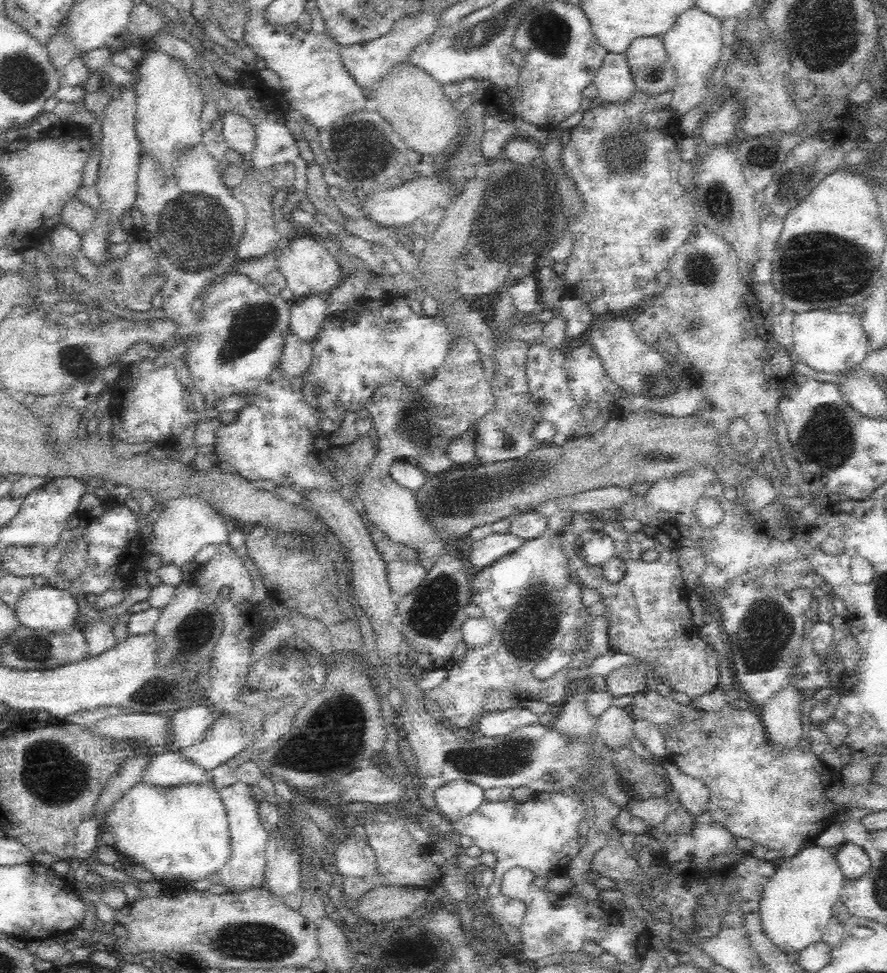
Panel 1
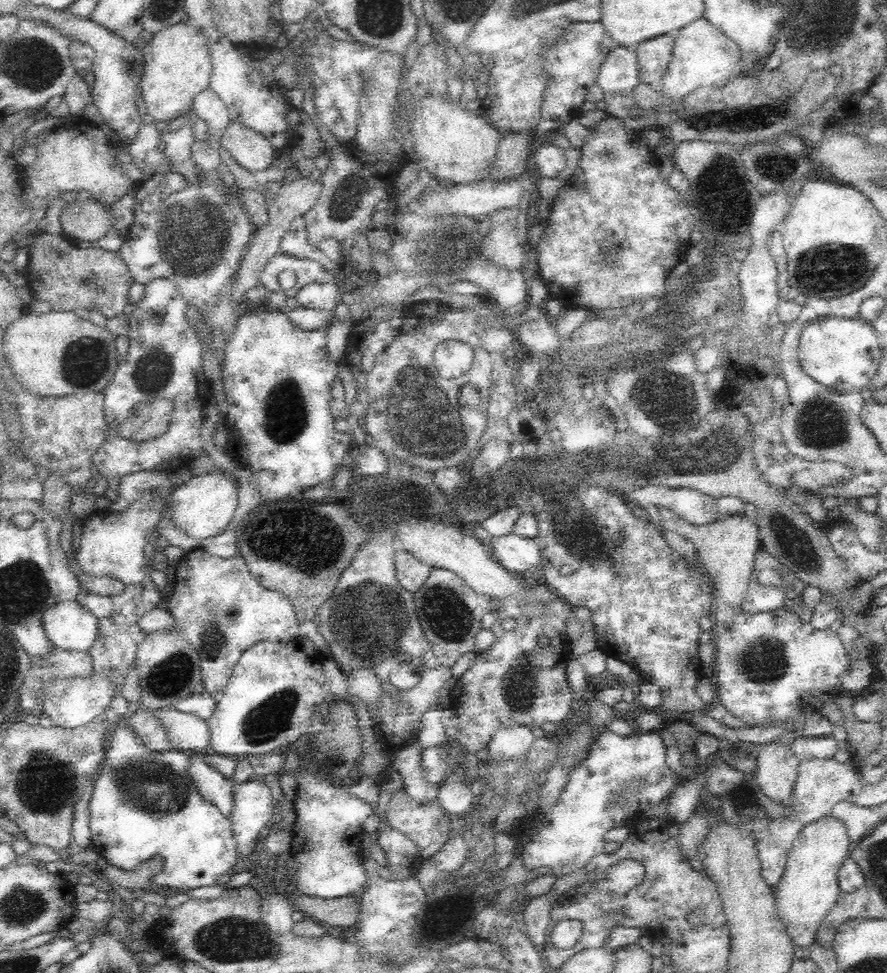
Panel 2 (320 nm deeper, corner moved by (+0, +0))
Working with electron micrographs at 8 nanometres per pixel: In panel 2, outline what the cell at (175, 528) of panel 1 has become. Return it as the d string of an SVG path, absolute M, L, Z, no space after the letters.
M214 469L204 476L185 477L168 501L172 503L172 518L176 528L198 541L215 537L230 524L237 505L238 483L229 473Z

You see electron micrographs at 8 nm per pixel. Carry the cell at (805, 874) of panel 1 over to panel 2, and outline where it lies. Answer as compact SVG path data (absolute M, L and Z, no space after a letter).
M832 816L808 824L795 838L791 852L788 852L786 869L784 869L780 882L773 888L776 913L778 913L778 917L784 924L792 942L803 949L808 949L816 940L815 935L820 930L820 926L823 925L824 918L830 914L831 908L836 904L841 893L837 872L842 867L844 860L849 857L851 843L846 832L844 824Z

